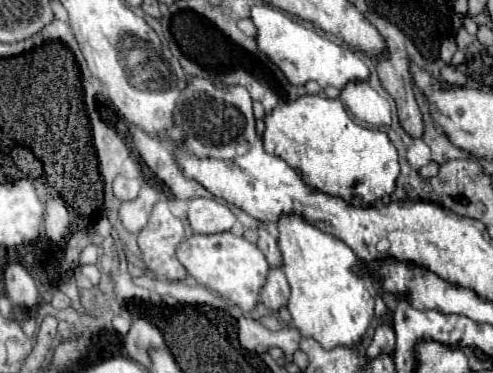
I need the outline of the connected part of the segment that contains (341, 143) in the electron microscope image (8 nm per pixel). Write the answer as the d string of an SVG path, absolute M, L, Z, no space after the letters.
M303 95L291 103L281 101L263 121L265 151L289 163L311 189L339 197L353 207L371 207L395 191L399 161L389 135L357 125L339 99Z

